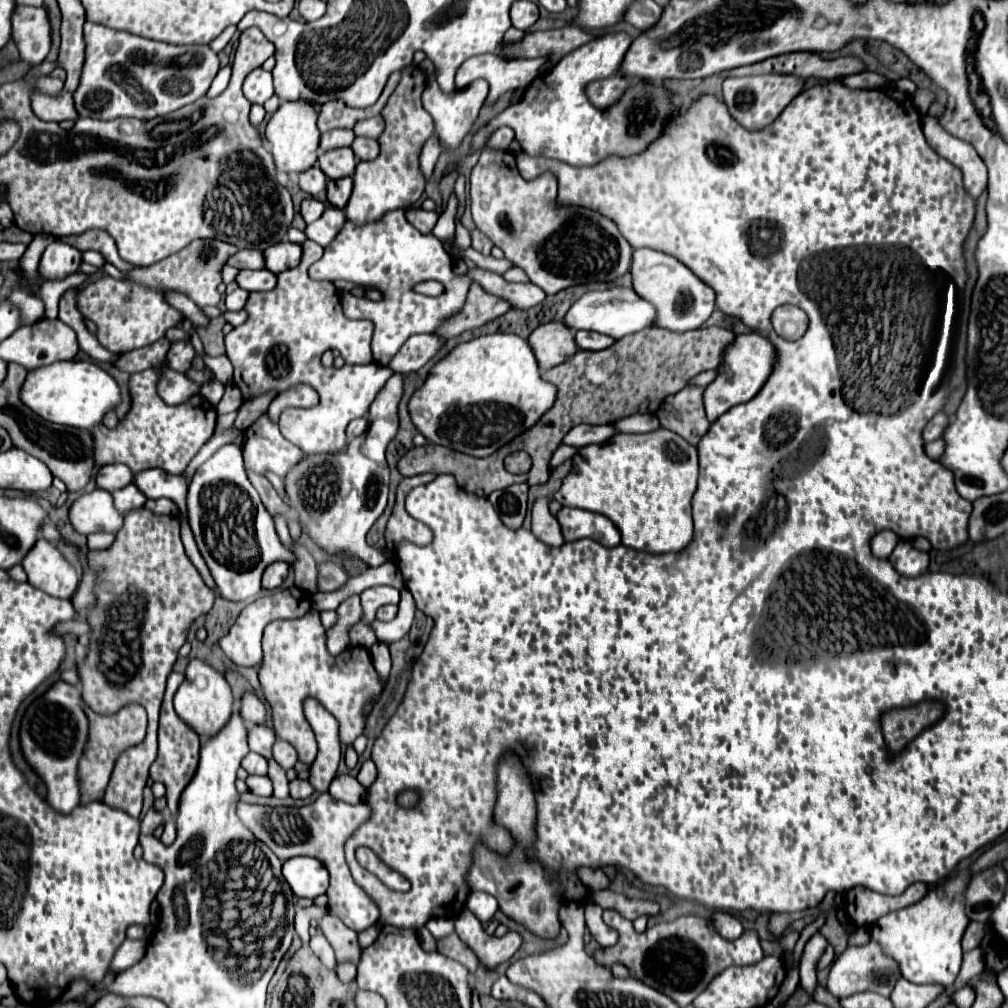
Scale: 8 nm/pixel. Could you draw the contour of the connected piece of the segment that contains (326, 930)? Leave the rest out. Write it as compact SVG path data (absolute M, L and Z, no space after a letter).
M324 915L322 917L320 931L326 935L326 939L332 945L332 949L336 953L336 959L340 963L342 961L354 961L354 963L358 963L362 947L358 945L356 931L348 929L338 917L332 917L332 915Z

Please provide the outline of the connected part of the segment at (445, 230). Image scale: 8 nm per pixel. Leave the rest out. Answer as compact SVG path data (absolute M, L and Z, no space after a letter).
M452 193L450 195L450 199L448 199L446 205L446 211L441 213L438 219L438 223L436 223L436 227L434 227L434 235L440 239L440 241L448 241L450 243L450 253L452 255L456 255L456 245L455 245L455 219L456 219L456 211L458 211L458 197Z

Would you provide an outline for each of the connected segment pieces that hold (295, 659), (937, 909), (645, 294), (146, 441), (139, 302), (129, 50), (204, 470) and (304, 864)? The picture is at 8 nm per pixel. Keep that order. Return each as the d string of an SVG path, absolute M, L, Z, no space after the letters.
M316 611L290 621L272 621L262 637L262 667L258 671L260 687L272 709L272 725L278 739L288 741L298 751L298 761L310 765L316 759L318 745L312 727L304 719L304 701L314 697L340 723L340 743L352 743L366 727L366 705L374 705L384 683L372 665L372 657L364 647L352 647L332 657L326 649L326 631Z
M964 869L930 889L928 895L918 903L912 903L900 911L892 911L872 923L872 939L878 941L884 951L898 961L904 979L914 983L942 983L944 987L954 983L962 965L960 939L970 923L964 911L964 891L968 883L970 871Z
M636 249L632 255L630 273L634 291L656 307L656 323L652 323L652 327L686 333L692 329L700 329L714 311L714 291L708 285L700 283L700 279L688 267L666 253L654 249Z
M154 371L132 373L128 381L132 405L126 417L114 429L98 423L98 427L90 431L94 437L94 463L98 467L124 463L134 473L160 467L168 473L180 475L200 447L212 437L216 427L214 407L202 395L194 395L180 405L166 405L156 393L156 381L158 375Z
M196 239L182 251L142 269L128 273L130 281L118 281L102 277L86 285L78 295L78 309L86 319L92 319L98 327L98 341L112 353L124 353L138 347L146 347L164 337L166 329L178 325L182 313L170 307L162 291L174 289L188 295L196 305L218 305L220 293L216 287L222 283L220 269L230 255L236 253L234 245L218 239Z
M84 23L86 59L74 107L80 117L94 119L154 119L204 97L220 65L196 65L196 45L168 45L114 31L98 23Z
M228 445L226 453L214 453L200 465L188 487L188 523L210 575L228 601L254 599L262 593L260 577L274 561L288 561L290 553L280 543L272 515L264 509L258 493L246 477L242 451Z
M292 857L282 863L282 875L296 897L318 897L328 889L326 867L312 857Z

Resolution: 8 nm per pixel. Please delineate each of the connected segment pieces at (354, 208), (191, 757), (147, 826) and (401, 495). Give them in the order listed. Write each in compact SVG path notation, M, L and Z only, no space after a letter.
M410 65L402 71L402 81L398 83L396 91L390 95L384 111L382 111L382 117L384 117L384 133L380 135L378 143L380 143L380 155L374 159L374 161L360 161L356 165L356 171L354 171L354 191L352 191L352 197L346 205L346 219L362 225L362 223L370 223L370 221L376 221L380 219L386 211L390 209L402 209L402 207L412 207L414 203L418 203L418 199L422 197L424 193L424 175L420 171L420 151L426 143L426 139L432 135L432 117L428 115L428 111L424 111L422 107L422 91L426 87L426 77L422 73L422 69L418 69L416 65Z
M172 671L168 677L168 685L166 685L166 693L164 693L164 701L162 701L162 709L160 709L160 727L158 727L158 757L150 767L150 779L152 781L160 781L166 787L166 801L168 801L168 809L170 813L178 813L178 799L184 791L184 787L192 781L196 767L198 767L198 749L200 749L200 741L198 735L186 727L184 721L180 721L176 717L176 711L172 707L172 697L176 693L176 689L180 687L180 683L184 681L184 673L176 673Z
M150 809L150 811L146 813L146 817L142 819L142 833L144 833L144 835L152 835L154 829L156 829L160 823L162 823L162 815L160 815L158 811Z
M424 473L414 477L404 477L398 485L396 491L396 501L393 507L392 515L386 523L386 531L384 531L384 539L386 539L386 549L394 555L396 547L402 541L409 541L411 543L418 543L418 545L428 545L432 541L432 531L418 523L416 519L407 513L405 509L406 495L412 491L412 487L418 485L426 485L434 479L436 475L432 473Z

